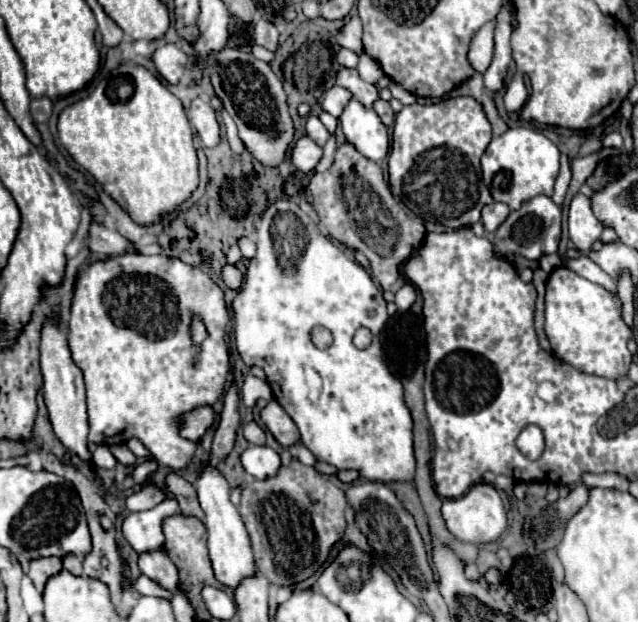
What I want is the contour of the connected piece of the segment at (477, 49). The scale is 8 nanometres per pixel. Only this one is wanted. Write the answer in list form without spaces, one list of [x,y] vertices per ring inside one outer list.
[[[489,21],[473,37],[473,43],[469,49],[469,61],[471,61],[473,69],[479,73],[485,73],[493,59],[493,47],[495,47],[493,33],[495,33],[495,21]]]

